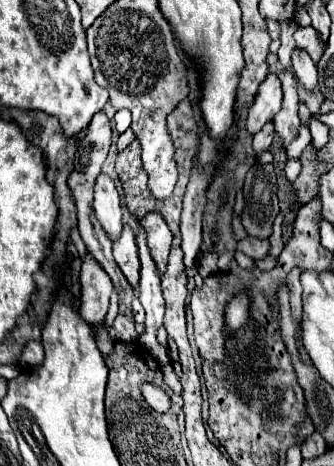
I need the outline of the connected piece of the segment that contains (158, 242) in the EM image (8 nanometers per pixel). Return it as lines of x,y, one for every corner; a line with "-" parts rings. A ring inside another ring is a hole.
156,211
146,213
140,223
144,225
146,233
148,233
148,247
152,253
152,259
158,265
158,273
162,275
166,271
166,263
168,263
168,251
170,251
170,243
172,243
172,233
166,225
166,221
162,219
162,215
158,215

